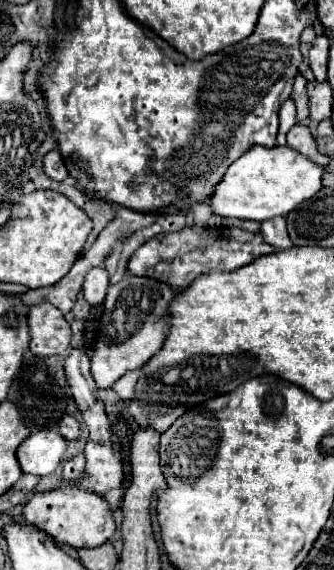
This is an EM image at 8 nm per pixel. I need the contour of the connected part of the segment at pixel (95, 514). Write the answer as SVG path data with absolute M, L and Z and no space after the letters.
M64 487L64 489L34 493L30 501L24 505L24 519L32 525L40 525L40 529L44 529L56 541L76 549L104 545L116 533L114 515L110 511L108 501L92 491L84 491L78 487Z

